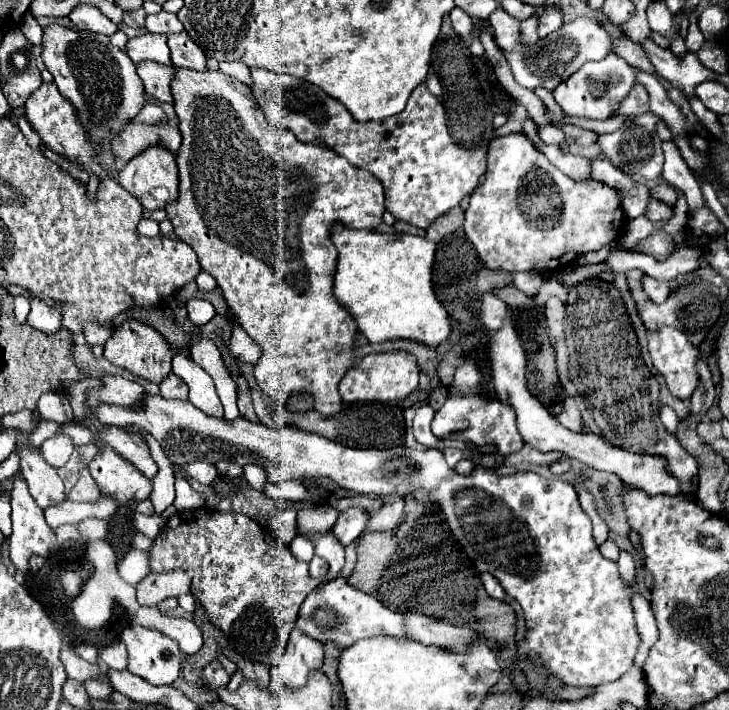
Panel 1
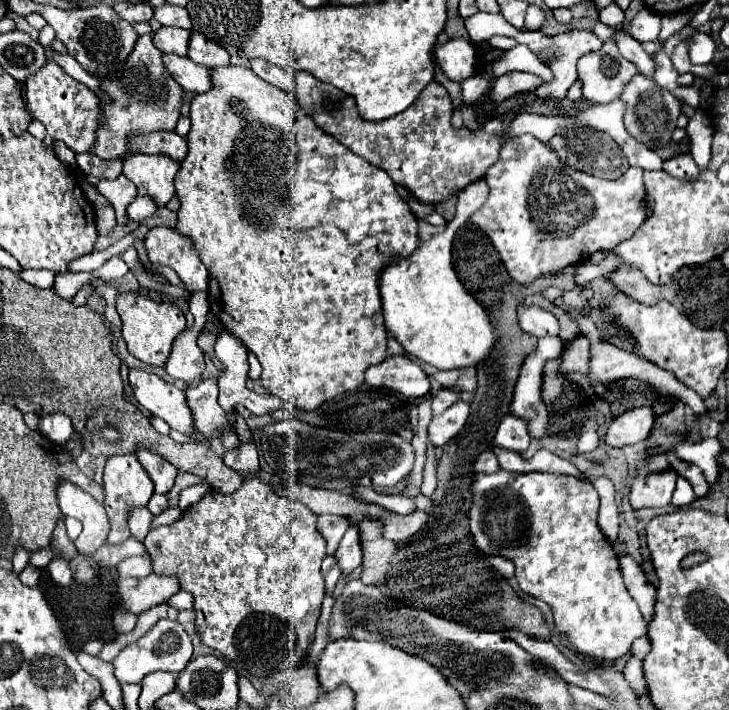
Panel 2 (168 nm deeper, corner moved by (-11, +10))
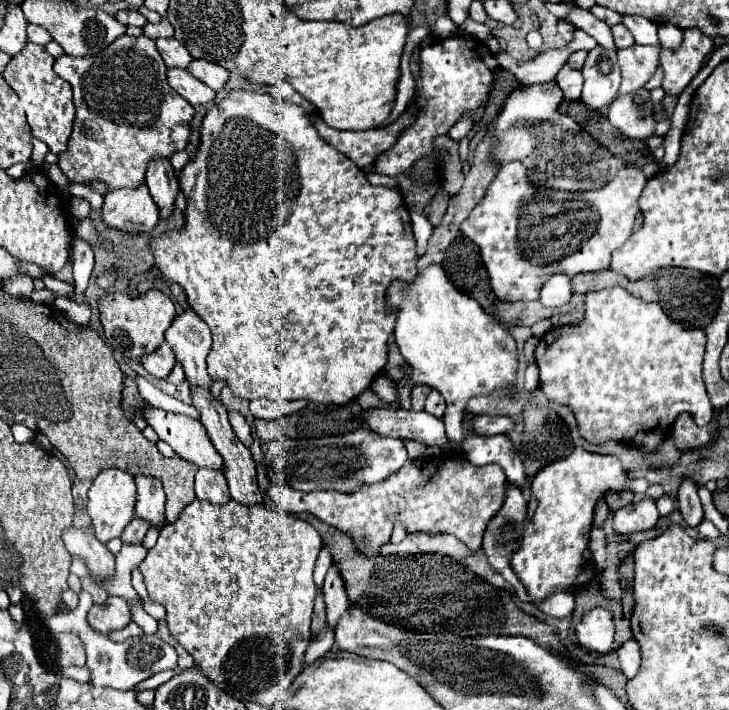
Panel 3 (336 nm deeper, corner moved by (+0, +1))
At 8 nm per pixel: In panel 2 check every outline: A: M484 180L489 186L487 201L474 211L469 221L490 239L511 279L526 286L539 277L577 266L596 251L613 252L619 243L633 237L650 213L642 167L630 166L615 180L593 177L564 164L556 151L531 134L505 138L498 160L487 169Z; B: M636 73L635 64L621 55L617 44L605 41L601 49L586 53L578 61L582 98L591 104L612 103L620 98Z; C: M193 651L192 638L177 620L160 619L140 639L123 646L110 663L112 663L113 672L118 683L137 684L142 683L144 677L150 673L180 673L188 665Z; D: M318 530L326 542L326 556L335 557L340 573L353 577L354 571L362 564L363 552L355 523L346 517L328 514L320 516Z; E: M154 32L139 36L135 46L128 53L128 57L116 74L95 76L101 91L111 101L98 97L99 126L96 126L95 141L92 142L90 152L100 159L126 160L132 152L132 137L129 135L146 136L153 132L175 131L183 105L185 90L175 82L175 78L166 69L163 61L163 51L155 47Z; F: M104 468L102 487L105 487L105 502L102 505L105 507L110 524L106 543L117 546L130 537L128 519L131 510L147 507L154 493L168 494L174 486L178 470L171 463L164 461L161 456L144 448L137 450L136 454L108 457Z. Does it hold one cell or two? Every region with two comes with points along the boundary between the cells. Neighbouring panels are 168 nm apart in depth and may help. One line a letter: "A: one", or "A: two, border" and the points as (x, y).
A: one
B: one
C: one
D: two, border (350, 522), (340, 538), (333, 555)
E: one
F: two, border (136, 454), (136, 458), (153, 485), (154, 492)

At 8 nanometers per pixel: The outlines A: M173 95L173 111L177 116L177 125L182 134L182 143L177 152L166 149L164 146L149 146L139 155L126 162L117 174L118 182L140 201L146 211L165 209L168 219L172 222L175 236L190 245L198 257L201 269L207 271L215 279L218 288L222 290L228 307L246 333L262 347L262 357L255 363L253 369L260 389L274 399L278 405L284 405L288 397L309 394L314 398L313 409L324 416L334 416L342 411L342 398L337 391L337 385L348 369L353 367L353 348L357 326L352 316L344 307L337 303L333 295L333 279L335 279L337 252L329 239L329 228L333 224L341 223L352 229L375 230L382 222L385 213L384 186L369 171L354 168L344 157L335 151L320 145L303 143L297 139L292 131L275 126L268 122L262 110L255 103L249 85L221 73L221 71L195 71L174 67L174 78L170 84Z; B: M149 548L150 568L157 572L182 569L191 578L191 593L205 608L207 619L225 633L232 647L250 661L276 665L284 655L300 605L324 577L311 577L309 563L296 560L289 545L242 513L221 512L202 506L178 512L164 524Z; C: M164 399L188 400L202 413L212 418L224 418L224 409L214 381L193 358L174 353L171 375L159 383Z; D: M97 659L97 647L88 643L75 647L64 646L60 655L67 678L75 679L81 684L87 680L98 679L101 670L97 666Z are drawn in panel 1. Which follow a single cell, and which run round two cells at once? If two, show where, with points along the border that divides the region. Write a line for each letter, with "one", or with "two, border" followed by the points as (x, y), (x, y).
A: two, border (176, 154), (178, 196), (176, 200), (169, 202), (165, 208)
B: one
C: two, border (171, 374), (178, 377), (188, 387), (187, 399)
D: two, border (74, 647), (74, 651), (79, 656), (88, 662), (96, 664)

